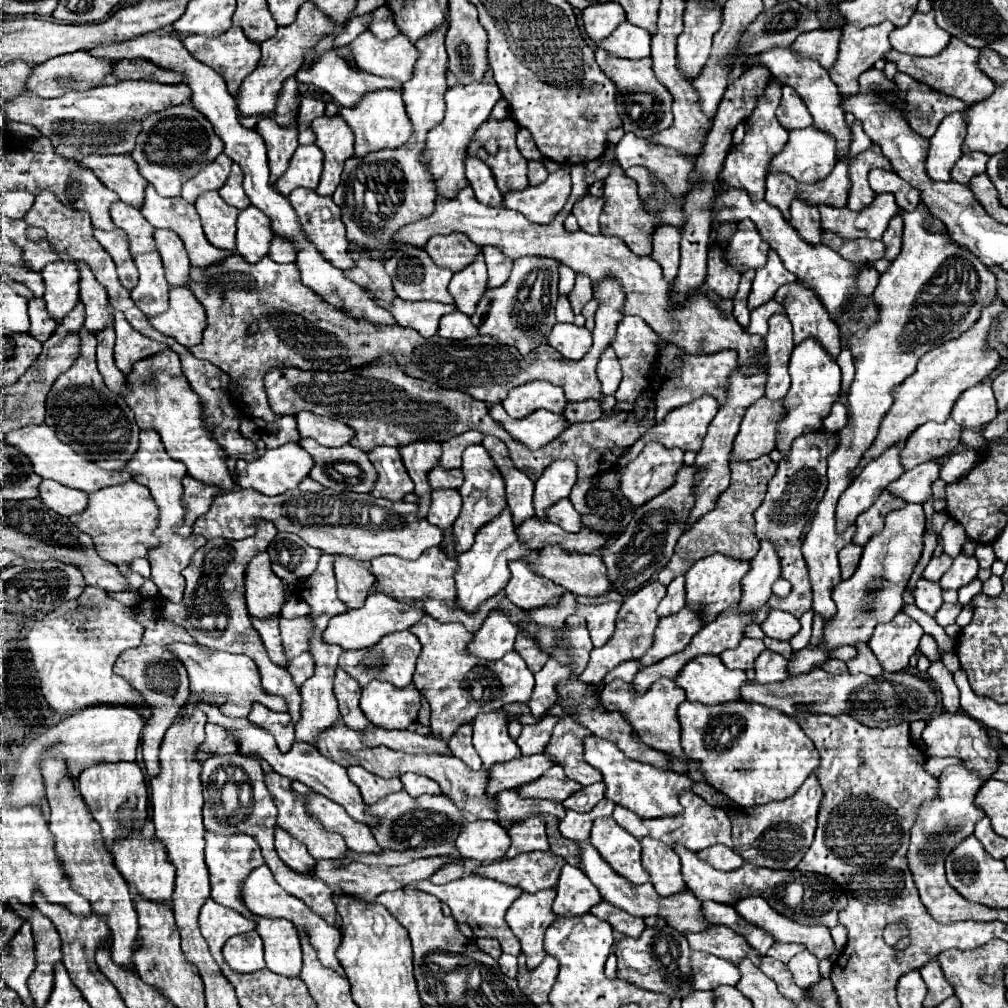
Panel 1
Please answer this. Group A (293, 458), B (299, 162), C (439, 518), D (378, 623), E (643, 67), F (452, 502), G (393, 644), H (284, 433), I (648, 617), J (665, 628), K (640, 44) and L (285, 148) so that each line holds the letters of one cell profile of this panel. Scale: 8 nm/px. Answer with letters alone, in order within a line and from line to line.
A
B
C F
D
E
G
H
I
J
K
L

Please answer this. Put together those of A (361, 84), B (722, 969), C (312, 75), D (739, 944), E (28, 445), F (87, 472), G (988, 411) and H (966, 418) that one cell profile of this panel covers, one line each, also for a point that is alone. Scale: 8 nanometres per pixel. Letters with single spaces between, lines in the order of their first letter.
A C
B
D
E F
G H

